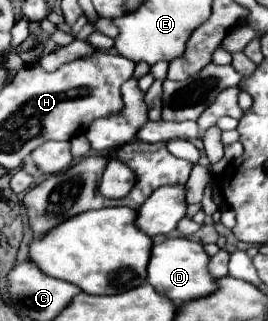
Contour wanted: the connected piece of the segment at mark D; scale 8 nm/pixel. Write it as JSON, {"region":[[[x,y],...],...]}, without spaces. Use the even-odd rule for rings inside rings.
{"region":[[[157,239],[155,247],[151,249],[149,259],[149,277],[147,281],[175,303],[187,303],[193,299],[201,299],[217,291],[217,279],[209,273],[209,255],[205,253],[203,245],[191,239]]]}

